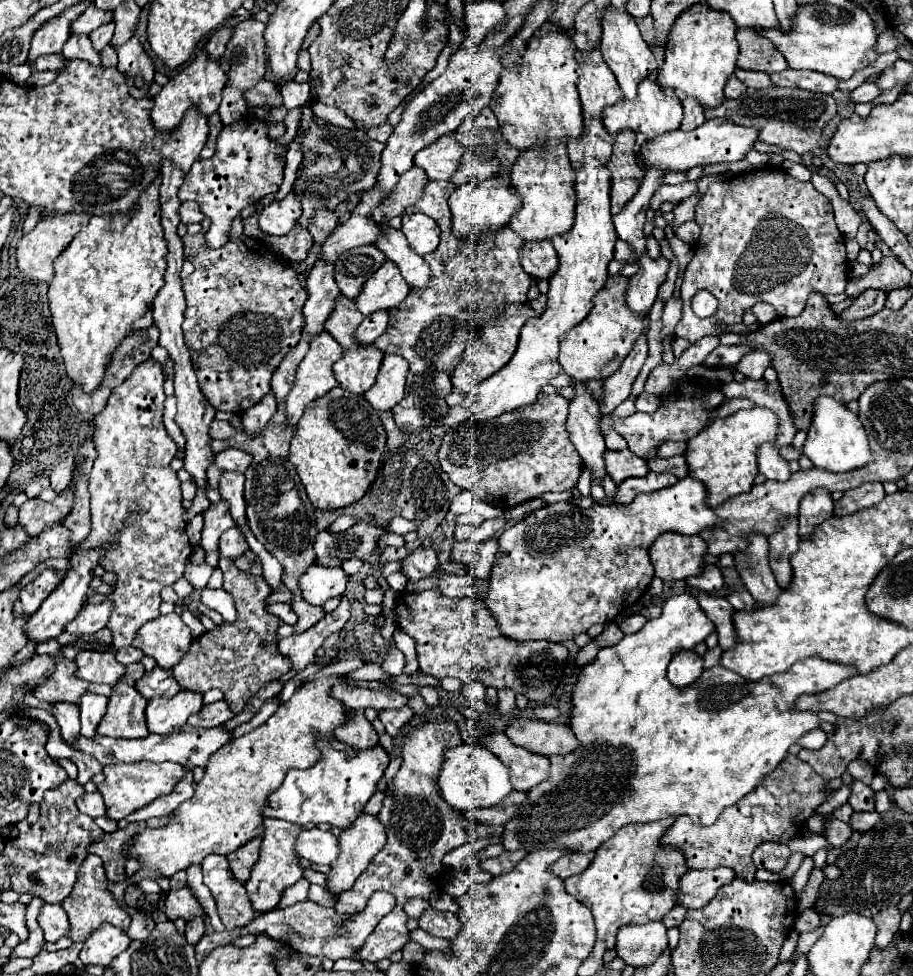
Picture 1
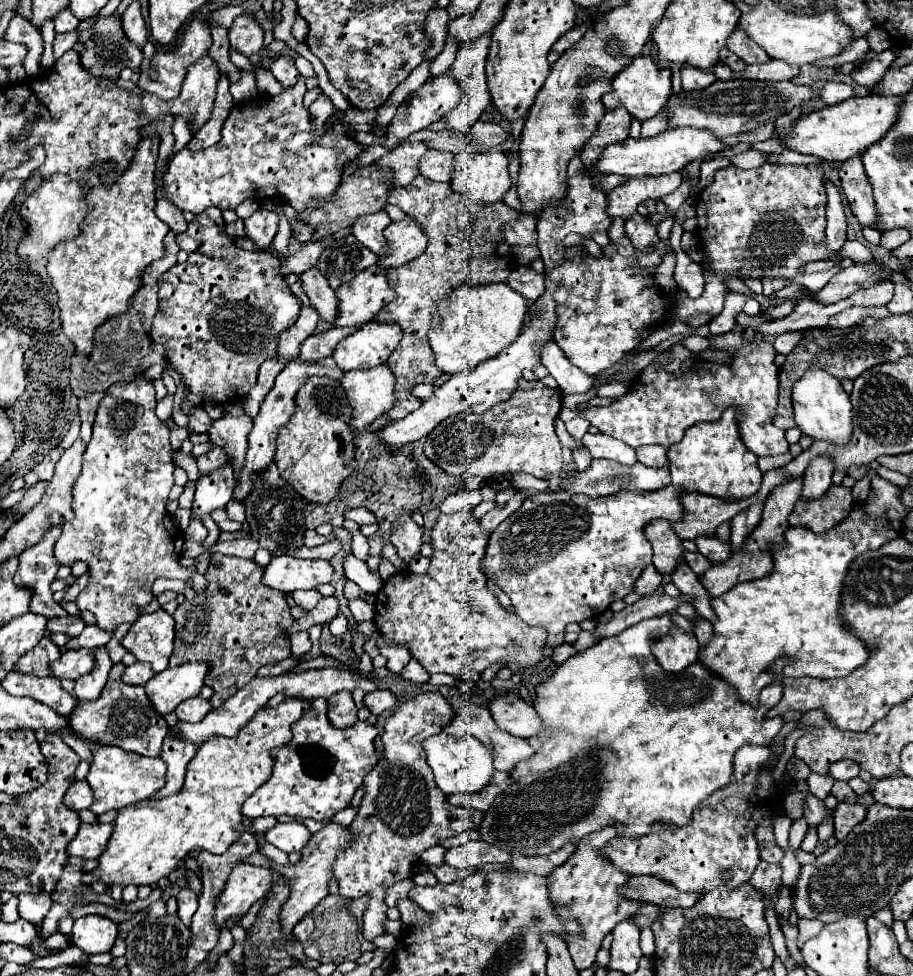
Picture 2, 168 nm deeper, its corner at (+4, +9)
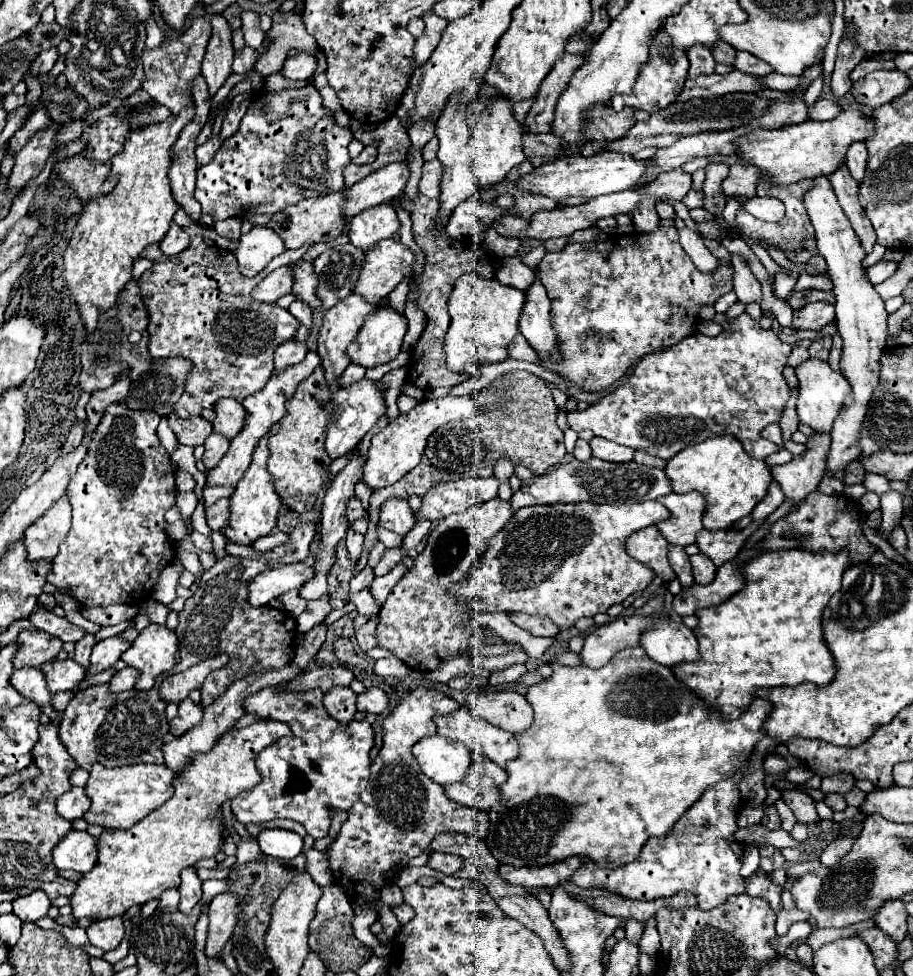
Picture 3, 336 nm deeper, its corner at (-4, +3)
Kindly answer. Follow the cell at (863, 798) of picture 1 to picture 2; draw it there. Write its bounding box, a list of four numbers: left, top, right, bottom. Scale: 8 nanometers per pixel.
[831,781,859,803]

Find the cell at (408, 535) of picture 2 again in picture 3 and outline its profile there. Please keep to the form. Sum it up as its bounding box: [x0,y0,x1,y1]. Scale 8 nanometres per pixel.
[379,499,415,535]

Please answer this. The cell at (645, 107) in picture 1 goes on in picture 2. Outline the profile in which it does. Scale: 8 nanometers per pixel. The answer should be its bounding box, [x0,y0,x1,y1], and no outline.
[603,57,671,121]

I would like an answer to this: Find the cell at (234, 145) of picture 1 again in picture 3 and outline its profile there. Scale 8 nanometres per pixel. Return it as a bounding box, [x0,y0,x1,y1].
[195,85,353,221]

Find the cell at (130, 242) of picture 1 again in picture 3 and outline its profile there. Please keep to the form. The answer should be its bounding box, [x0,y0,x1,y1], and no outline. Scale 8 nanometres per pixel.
[63,103,193,333]

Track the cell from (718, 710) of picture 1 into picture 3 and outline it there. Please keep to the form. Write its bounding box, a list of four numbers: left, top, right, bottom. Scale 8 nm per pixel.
[485,647,771,869]

